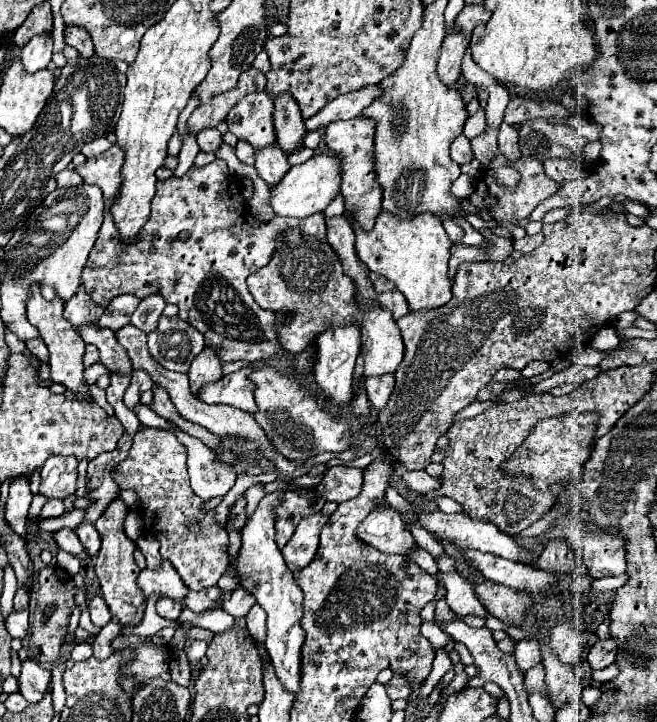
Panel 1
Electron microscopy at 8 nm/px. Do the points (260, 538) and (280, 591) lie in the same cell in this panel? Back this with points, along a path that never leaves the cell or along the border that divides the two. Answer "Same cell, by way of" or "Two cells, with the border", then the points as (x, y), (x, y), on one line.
Same cell, by way of (274, 578)

